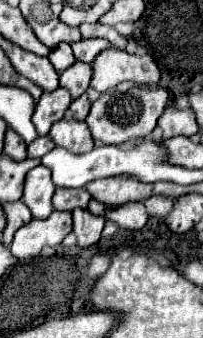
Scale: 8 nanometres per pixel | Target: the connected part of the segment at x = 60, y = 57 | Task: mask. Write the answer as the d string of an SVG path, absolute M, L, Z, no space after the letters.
M58 43L54 49L50 49L48 59L50 59L50 63L54 65L54 69L58 73L62 73L64 69L68 69L76 61L76 57L74 57L74 53L72 53L72 49L70 49L68 43Z

